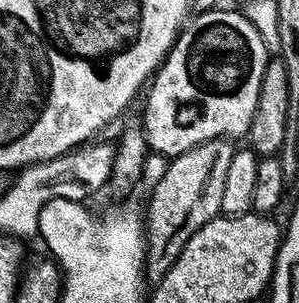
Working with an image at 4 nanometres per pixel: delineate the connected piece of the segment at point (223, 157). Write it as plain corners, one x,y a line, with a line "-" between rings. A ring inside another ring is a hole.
230,138
210,139
193,149
174,156
165,173
157,177
151,200
145,211
145,275
152,284
161,281
173,261
181,257
181,249
189,245
189,237
221,212
221,196
229,161
233,161
236,144

